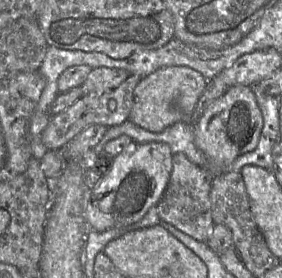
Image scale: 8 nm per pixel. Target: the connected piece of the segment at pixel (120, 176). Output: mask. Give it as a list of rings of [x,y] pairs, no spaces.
[[[163,142],[136,143],[113,159],[110,171],[104,175],[92,194],[87,192],[85,220],[89,229],[106,231],[128,226],[141,220],[163,196],[173,169],[173,153]]]

